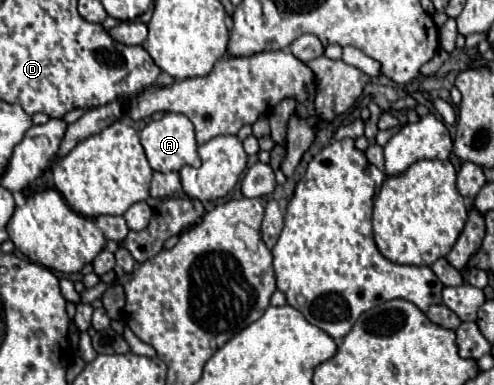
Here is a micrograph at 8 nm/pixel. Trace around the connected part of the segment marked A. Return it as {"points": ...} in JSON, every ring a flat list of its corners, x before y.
{"points":[[166,113,158,121,150,121,142,131,140,131,140,141,144,145,146,157,150,161,150,167,160,173,170,173,170,171,180,171,184,165,200,167,200,157,196,153,196,139,194,139,194,125,188,117,180,113]]}

